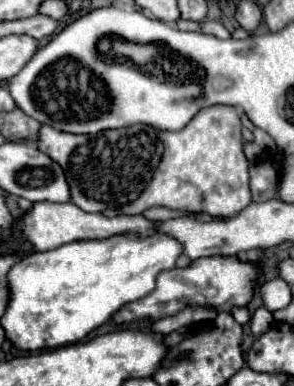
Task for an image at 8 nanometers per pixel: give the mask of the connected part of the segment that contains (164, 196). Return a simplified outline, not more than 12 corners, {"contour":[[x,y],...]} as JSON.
{"contour":[[232,106],[182,130],[40,126],[84,212],[214,218],[250,198]]}

